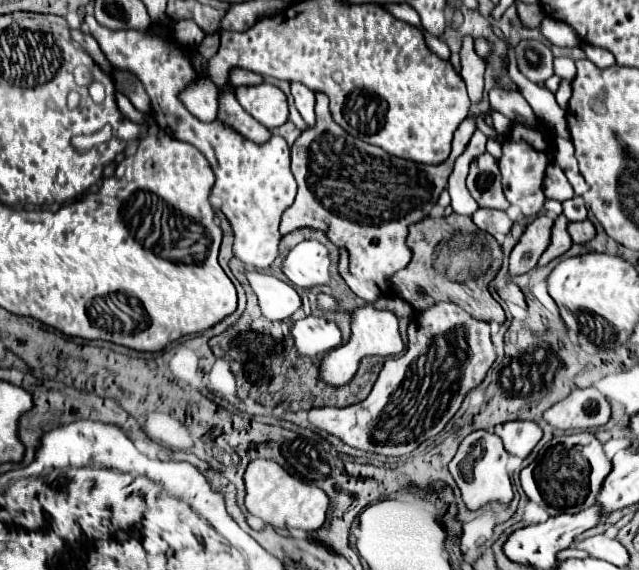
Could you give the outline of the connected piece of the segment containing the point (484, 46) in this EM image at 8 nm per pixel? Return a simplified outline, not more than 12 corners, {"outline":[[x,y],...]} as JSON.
{"outline":[[485,37],[475,39],[475,53],[489,59],[493,43]]}

